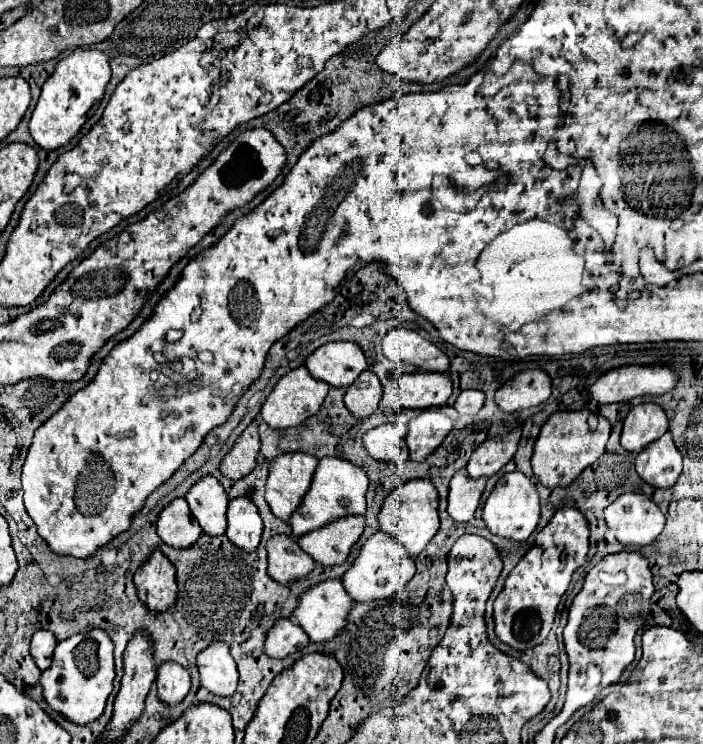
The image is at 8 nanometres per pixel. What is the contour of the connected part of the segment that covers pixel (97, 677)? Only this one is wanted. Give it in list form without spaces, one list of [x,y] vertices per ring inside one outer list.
[[[92,629],[86,633],[78,633],[60,641],[52,665],[42,671],[40,685],[44,701],[60,713],[64,719],[76,725],[88,725],[96,721],[106,707],[106,699],[114,687],[114,643],[102,629]]]

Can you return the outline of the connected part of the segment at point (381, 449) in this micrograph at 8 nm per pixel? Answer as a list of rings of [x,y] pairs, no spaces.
[[[386,423],[376,429],[370,429],[364,435],[364,447],[368,455],[378,461],[404,463],[408,459],[406,425],[404,423]]]

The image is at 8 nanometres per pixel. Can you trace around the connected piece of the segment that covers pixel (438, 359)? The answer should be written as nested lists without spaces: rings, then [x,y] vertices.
[[[390,329],[382,339],[382,351],[396,363],[410,363],[422,371],[446,373],[450,359],[434,343],[408,329]]]

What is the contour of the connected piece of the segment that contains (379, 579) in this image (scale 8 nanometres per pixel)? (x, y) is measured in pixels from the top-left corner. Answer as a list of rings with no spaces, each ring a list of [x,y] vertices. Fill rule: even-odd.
[[[378,531],[364,543],[360,555],[352,563],[352,567],[344,573],[342,583],[354,601],[374,601],[390,597],[400,589],[404,589],[408,581],[414,577],[414,573],[416,563],[408,555],[404,545],[400,545],[400,541],[396,541],[394,537],[388,537],[388,533]]]

